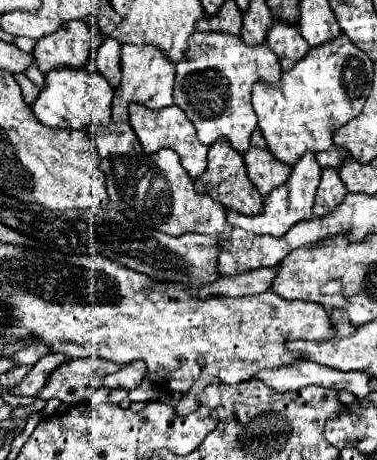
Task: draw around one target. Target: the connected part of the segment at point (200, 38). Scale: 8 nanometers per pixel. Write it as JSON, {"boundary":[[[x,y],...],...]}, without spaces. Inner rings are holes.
{"boundary":[[[196,30],[190,34],[190,48],[186,48],[182,60],[176,64],[174,104],[180,106],[192,120],[202,144],[210,146],[218,138],[228,138],[232,148],[246,152],[250,136],[256,128],[256,114],[250,102],[252,84],[258,78],[276,82],[280,74],[282,68],[268,44],[248,46],[238,36],[230,36],[228,32]]]}

